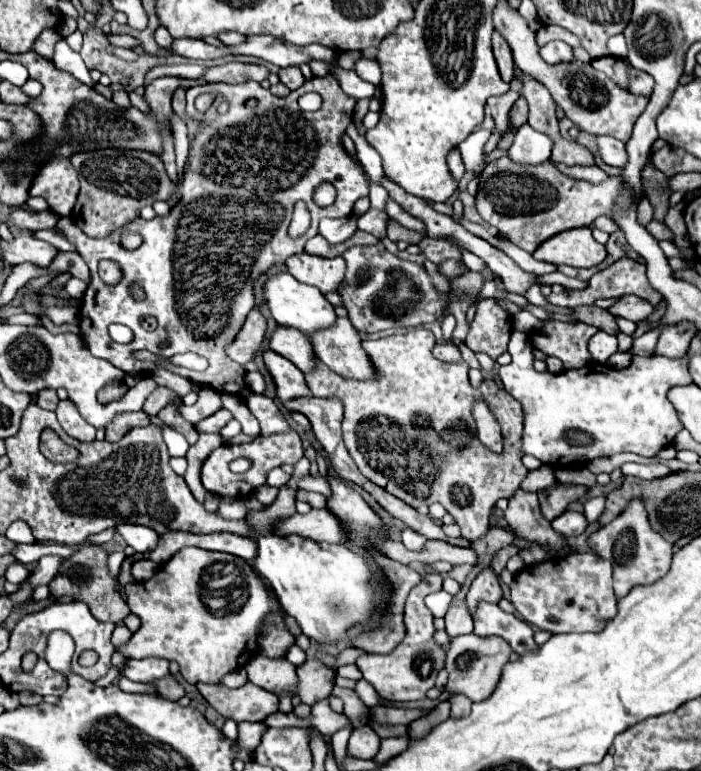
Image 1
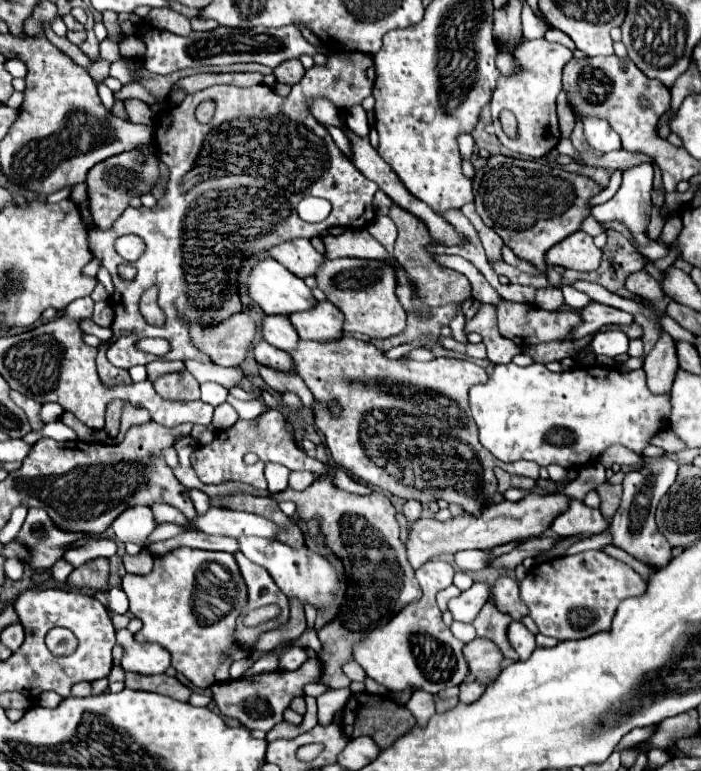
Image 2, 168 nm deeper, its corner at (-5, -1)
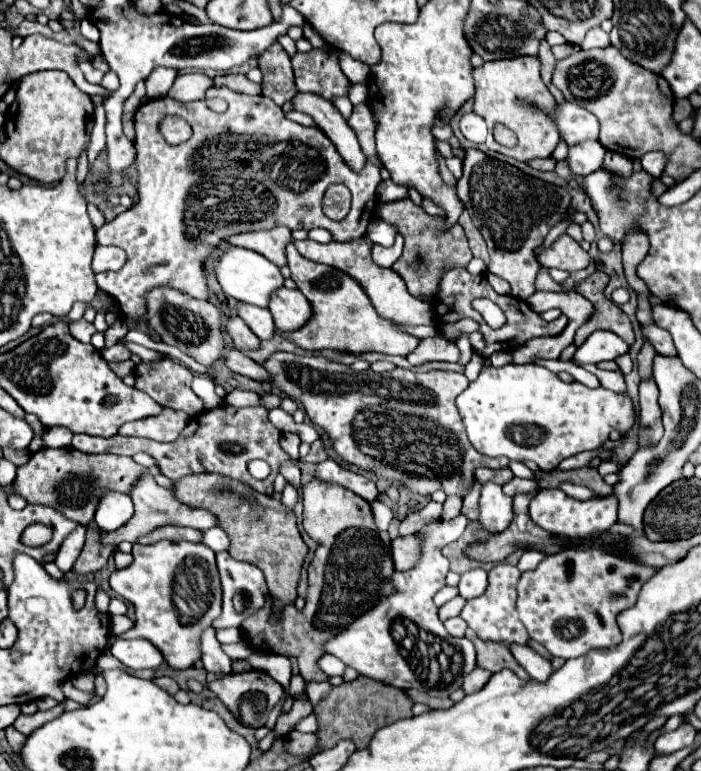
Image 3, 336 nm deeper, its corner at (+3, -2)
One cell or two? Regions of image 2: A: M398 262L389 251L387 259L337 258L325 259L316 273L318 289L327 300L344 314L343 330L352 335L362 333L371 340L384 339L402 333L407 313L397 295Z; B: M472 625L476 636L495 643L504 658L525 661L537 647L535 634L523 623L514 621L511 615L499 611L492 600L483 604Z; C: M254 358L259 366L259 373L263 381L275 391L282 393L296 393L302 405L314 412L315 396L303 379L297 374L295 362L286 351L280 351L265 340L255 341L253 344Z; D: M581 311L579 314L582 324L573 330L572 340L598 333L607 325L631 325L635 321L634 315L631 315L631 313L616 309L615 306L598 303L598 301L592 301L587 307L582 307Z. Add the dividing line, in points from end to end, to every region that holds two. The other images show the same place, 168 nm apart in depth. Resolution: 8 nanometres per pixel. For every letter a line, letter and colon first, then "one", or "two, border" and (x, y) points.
A: one
B: two, border (513, 621), (506, 627), (505, 636), (518, 659)
C: two, border (258, 365), (277, 370), (296, 374)
D: one

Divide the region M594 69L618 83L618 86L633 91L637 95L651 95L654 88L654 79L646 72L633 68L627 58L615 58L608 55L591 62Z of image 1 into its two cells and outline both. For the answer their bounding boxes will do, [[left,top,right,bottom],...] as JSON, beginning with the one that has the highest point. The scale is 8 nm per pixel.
[[591,55,629,88],[621,58,655,95]]

